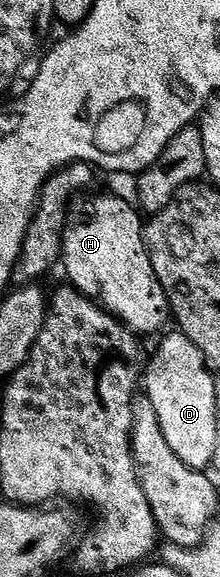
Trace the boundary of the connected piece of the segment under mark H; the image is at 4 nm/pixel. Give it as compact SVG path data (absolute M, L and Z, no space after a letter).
M102 194L87 206L75 205L69 211L66 231L62 234L60 266L70 277L69 285L119 318L129 330L139 336L161 335L172 322L170 300L146 251L143 215L130 202L114 194Z

